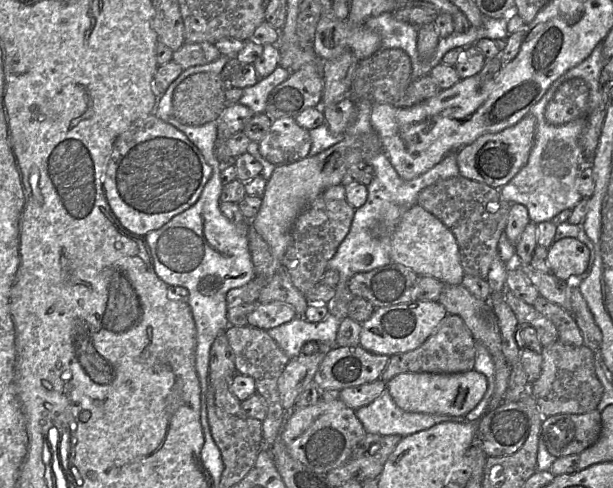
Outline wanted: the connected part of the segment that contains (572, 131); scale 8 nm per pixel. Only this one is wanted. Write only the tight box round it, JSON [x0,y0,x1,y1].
[501,76,587,224]

